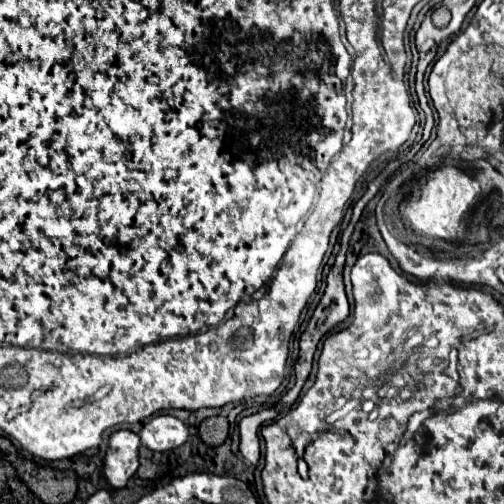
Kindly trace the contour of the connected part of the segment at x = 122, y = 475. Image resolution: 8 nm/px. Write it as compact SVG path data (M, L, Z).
M118 430L108 440L108 450L104 456L102 474L114 490L126 486L138 468L138 434L130 430Z

